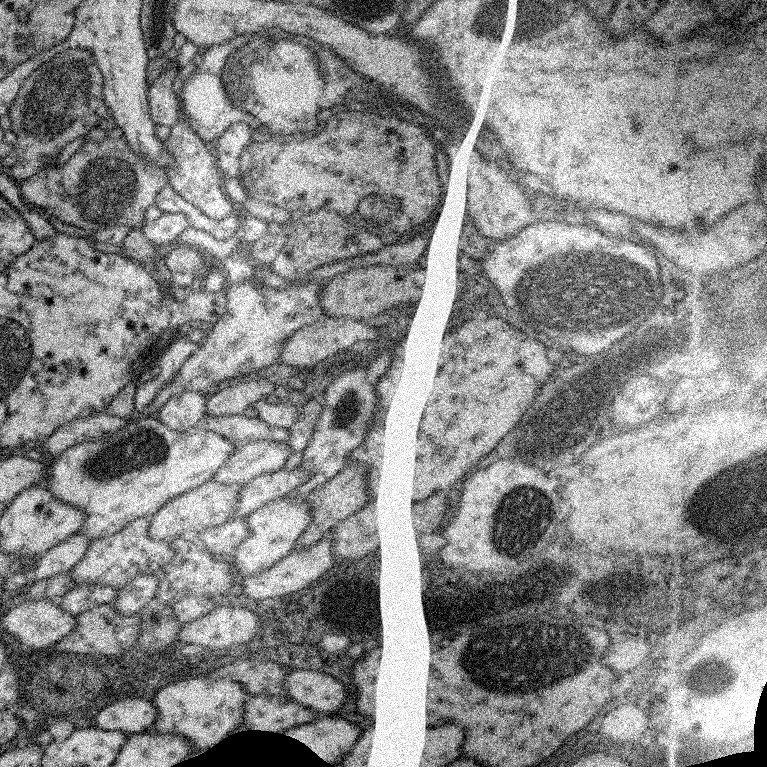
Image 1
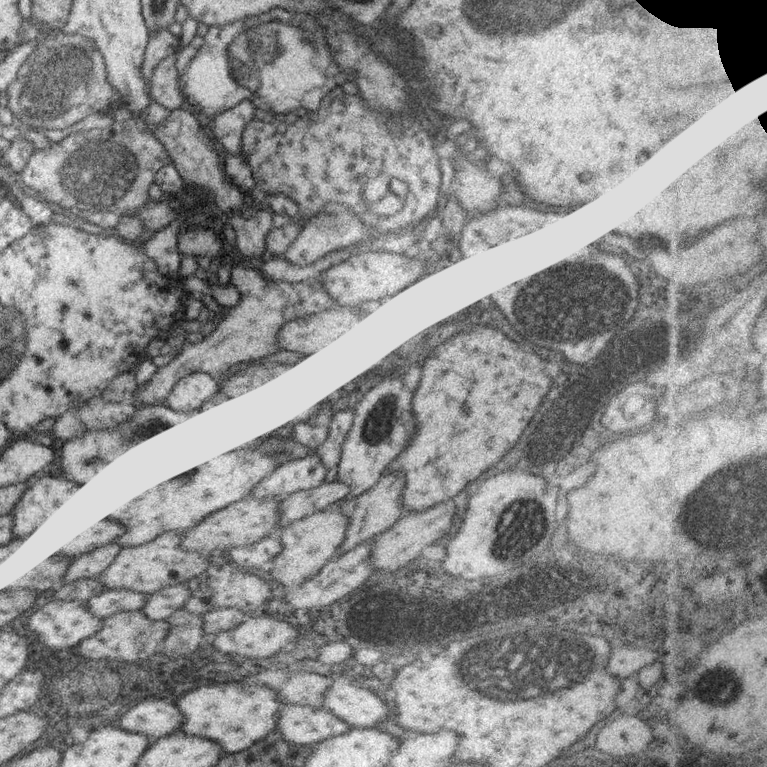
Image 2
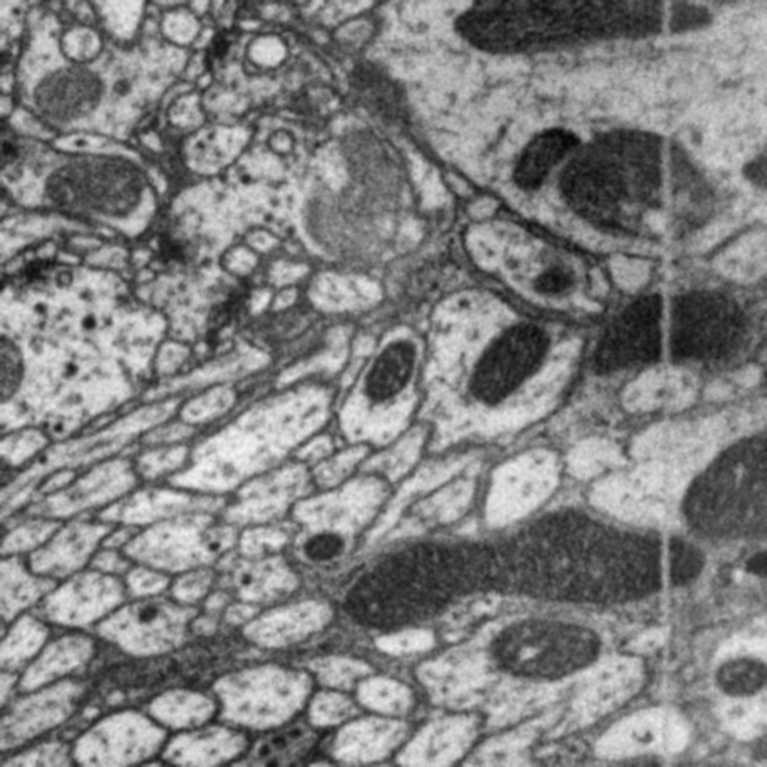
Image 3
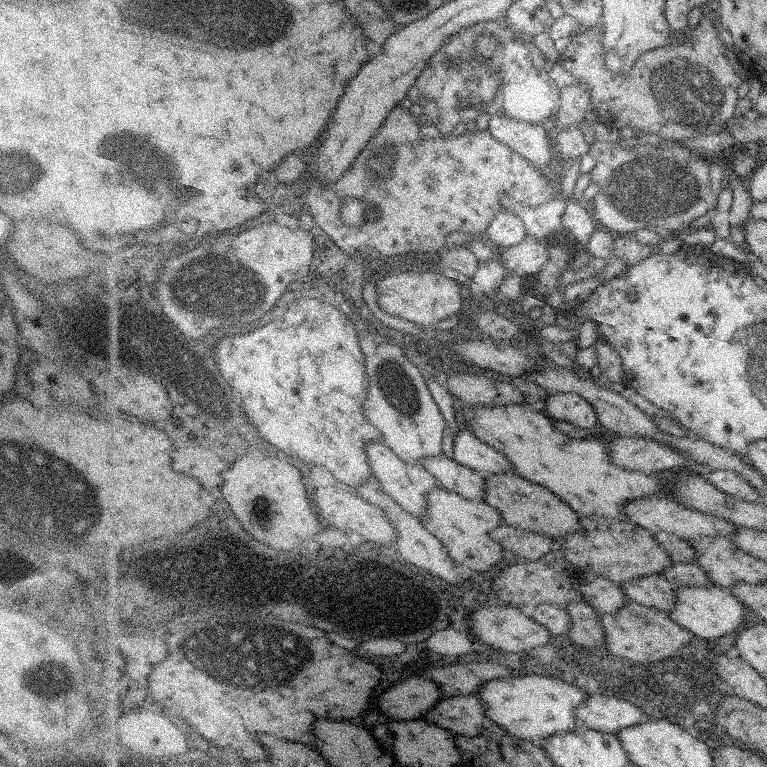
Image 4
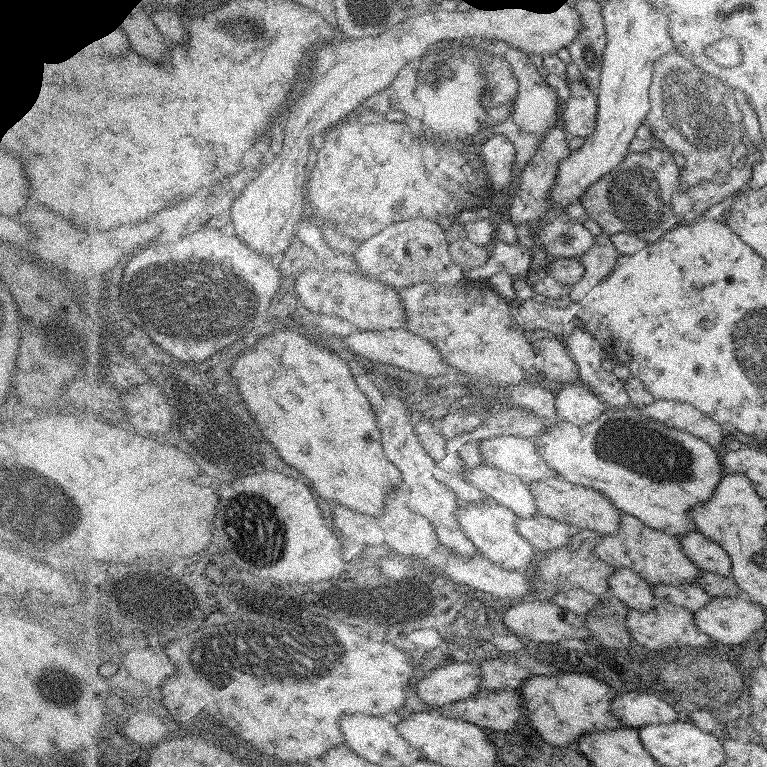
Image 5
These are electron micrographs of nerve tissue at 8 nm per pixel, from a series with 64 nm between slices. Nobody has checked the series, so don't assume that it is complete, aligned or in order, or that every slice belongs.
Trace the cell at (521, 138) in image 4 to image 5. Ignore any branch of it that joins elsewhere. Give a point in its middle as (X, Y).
(499, 153)

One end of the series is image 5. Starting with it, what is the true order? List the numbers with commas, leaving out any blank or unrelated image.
5, 1, 2, 4, 3

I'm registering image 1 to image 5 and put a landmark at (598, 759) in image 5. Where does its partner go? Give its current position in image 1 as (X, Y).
(161, 766)

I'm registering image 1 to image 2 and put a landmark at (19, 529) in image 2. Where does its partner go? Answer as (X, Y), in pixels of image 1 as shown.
(12, 540)

